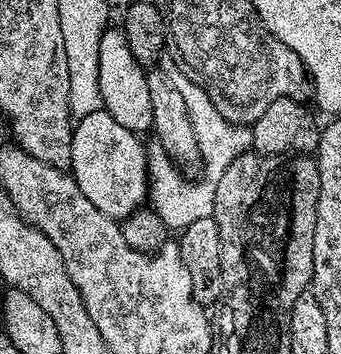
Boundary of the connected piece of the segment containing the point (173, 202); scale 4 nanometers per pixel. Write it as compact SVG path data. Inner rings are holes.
M185 85L181 87L183 101L187 101L189 120L195 129L197 138L197 149L200 158L205 159L205 175L209 180L207 183L188 183L181 176L182 168L175 165L174 160L169 158L160 145L153 145L148 148L149 161L149 194L152 210L163 217L163 221L171 229L180 229L187 225L200 221L213 213L213 202L215 201L215 183L219 177L223 177L223 169L235 161L235 157L242 155L247 150L247 131L240 123L229 123L215 109L211 97L196 85ZM181 170L181 171L180 171ZM153 199L153 203L152 203Z

